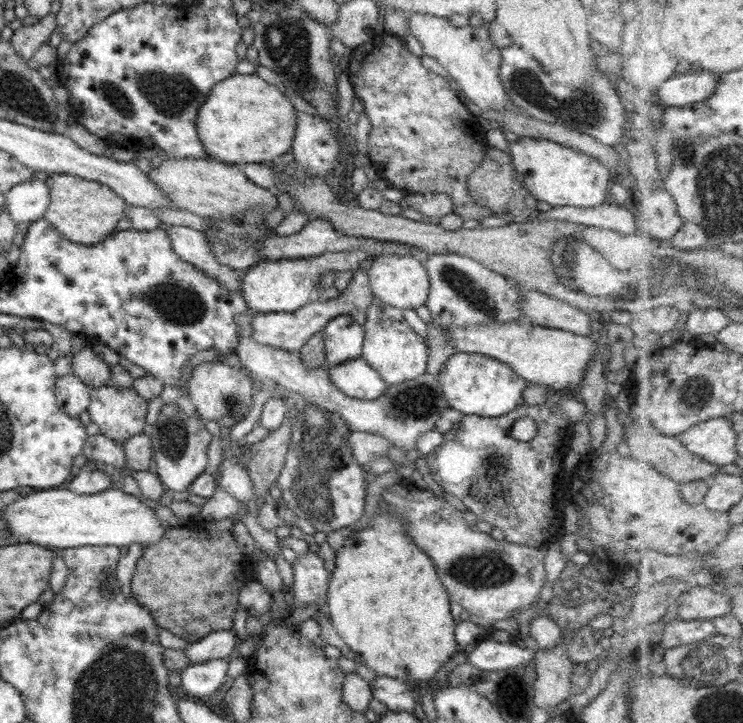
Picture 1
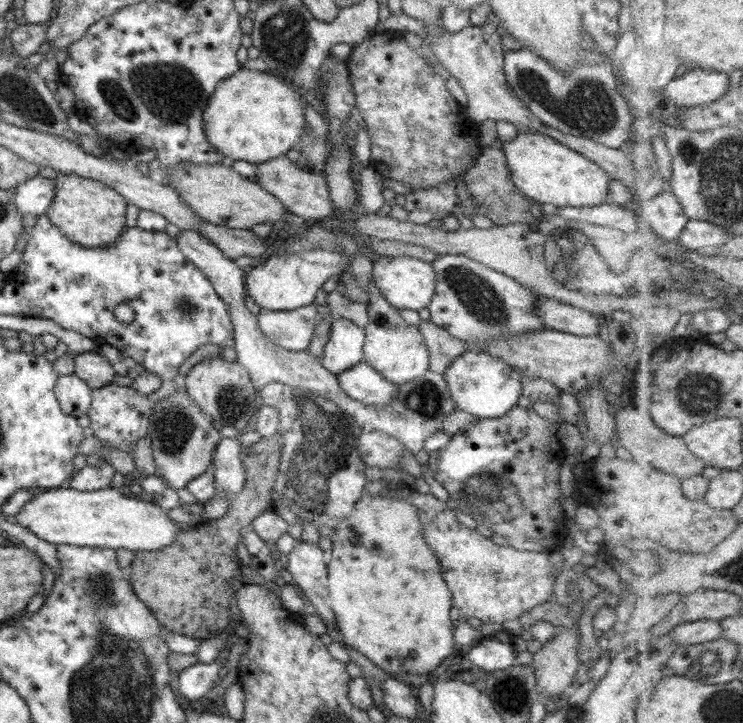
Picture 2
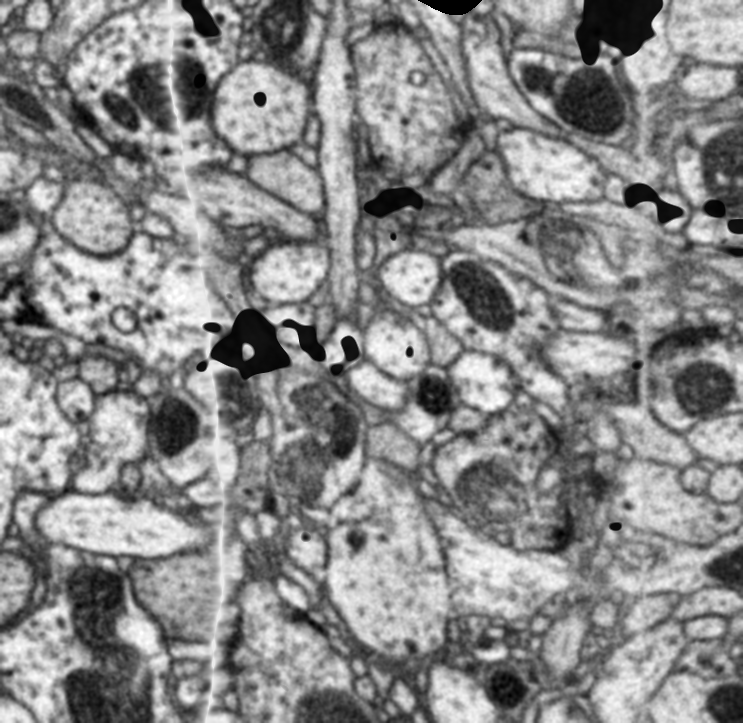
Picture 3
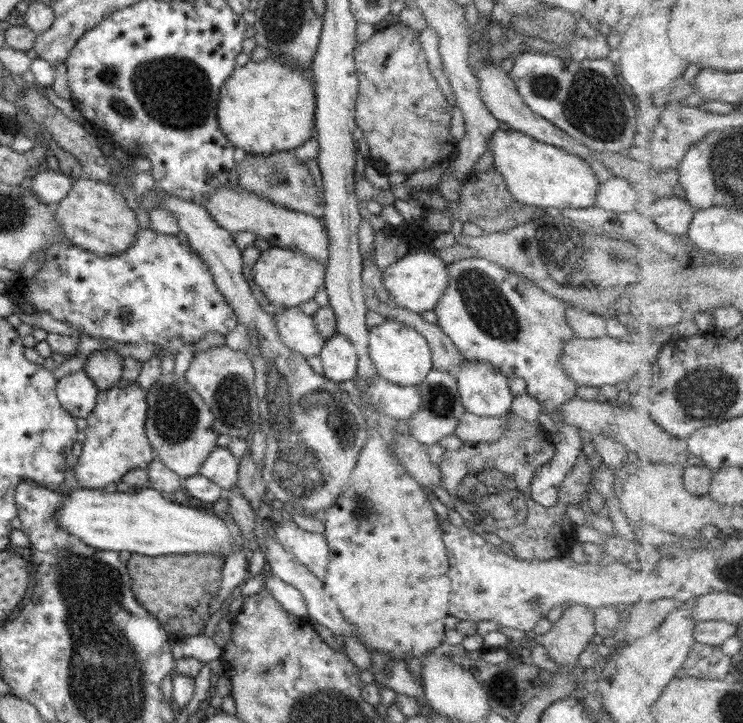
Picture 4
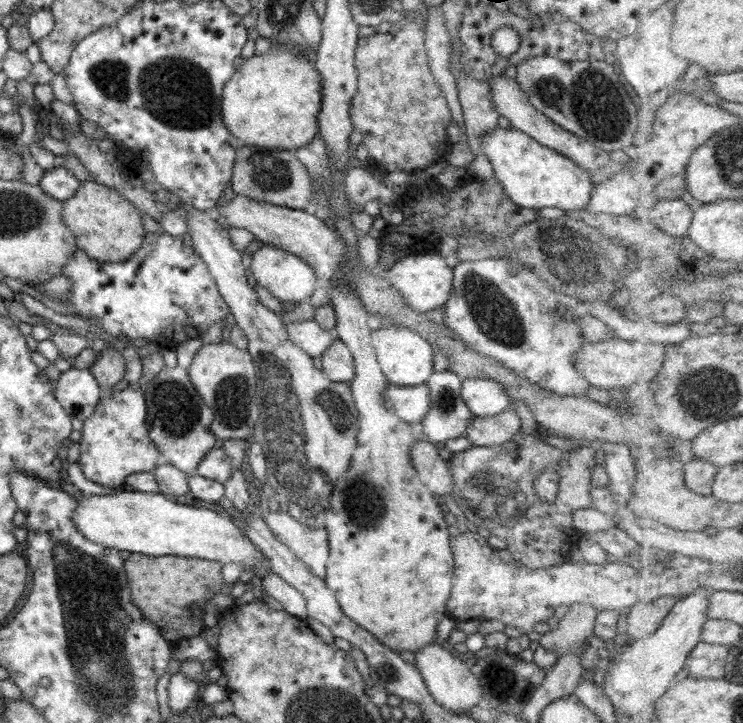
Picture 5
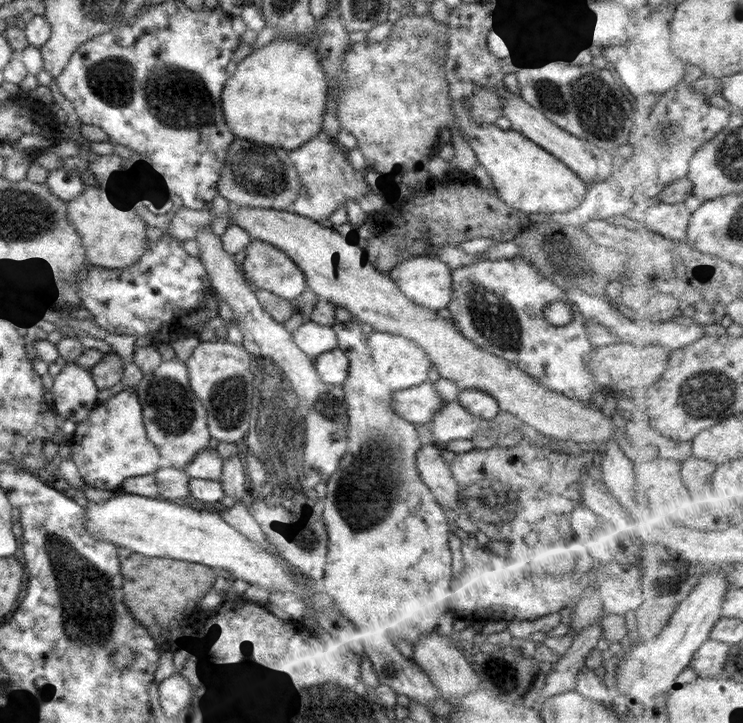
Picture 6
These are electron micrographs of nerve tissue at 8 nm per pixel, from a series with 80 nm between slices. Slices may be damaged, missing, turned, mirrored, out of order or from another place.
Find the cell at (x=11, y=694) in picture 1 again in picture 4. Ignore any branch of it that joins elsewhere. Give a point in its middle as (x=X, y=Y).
(x=19, y=717)

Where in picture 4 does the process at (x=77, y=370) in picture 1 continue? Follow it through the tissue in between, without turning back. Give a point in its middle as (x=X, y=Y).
(x=104, y=367)

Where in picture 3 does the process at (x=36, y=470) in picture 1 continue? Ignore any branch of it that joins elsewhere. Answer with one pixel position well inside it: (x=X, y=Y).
(x=20, y=441)

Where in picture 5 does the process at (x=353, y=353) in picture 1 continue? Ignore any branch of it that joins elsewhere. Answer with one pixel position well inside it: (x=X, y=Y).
(x=337, y=362)

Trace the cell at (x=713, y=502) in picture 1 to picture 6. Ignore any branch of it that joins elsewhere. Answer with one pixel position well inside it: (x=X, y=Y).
(x=734, y=485)

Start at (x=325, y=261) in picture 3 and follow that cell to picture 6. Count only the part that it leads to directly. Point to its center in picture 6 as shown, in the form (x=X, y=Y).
(x=269, y=269)

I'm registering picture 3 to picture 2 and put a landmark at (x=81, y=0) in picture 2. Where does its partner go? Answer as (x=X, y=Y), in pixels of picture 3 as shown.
(x=81, y=5)

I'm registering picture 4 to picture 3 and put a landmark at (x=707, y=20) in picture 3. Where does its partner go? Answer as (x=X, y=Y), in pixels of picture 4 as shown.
(x=707, y=25)

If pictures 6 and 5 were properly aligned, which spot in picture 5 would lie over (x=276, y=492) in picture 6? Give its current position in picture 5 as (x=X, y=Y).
(x=280, y=491)

